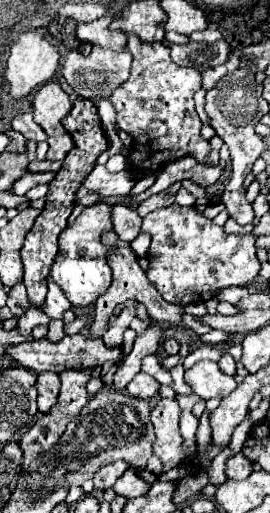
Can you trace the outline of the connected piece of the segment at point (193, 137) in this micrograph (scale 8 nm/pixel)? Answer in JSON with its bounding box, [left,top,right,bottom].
[111,34,209,174]

